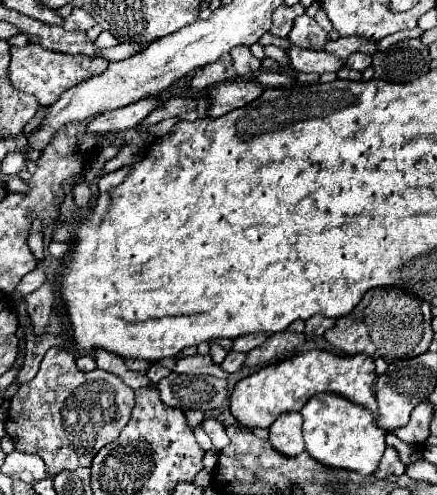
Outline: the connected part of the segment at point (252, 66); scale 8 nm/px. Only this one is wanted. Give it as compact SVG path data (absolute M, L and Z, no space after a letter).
M235 46L231 50L231 58L233 58L233 66L237 70L237 76L249 76L261 68L261 60L257 60L251 54L249 46Z

